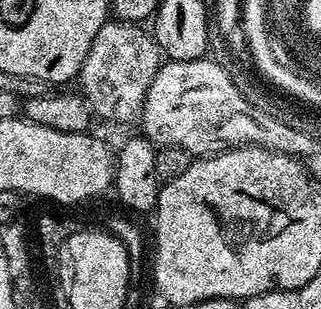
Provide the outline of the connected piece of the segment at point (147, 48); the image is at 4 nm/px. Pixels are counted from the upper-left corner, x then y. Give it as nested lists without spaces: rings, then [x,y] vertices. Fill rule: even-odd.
[[[110,18],[99,30],[95,42],[81,67],[79,77],[80,95],[94,113],[105,120],[118,120],[129,124],[138,119],[144,106],[148,88],[163,63],[163,53],[157,41],[141,24],[126,24],[123,20]]]

